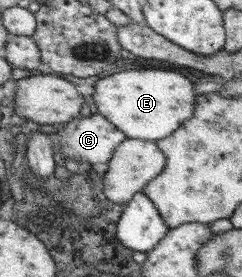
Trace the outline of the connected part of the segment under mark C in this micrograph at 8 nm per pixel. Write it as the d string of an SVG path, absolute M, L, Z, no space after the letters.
M91 114L89 117L77 118L65 122L59 127L52 136L52 149L54 152L61 150L65 160L73 159L74 161L83 161L91 164L97 162L107 162L115 147L126 139L126 136L115 125L112 125L107 119L99 114Z

